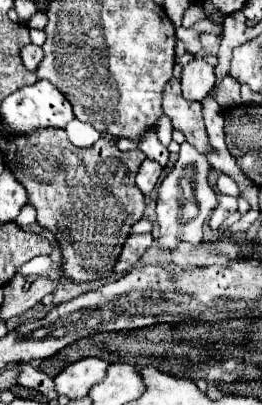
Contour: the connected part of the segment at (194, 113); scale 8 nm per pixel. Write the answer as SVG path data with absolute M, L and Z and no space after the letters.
M172 78L162 92L162 108L176 130L180 130L186 140L202 154L214 154L214 148L208 142L208 134L204 128L202 118L202 104L200 102L188 102L182 98L180 80Z

